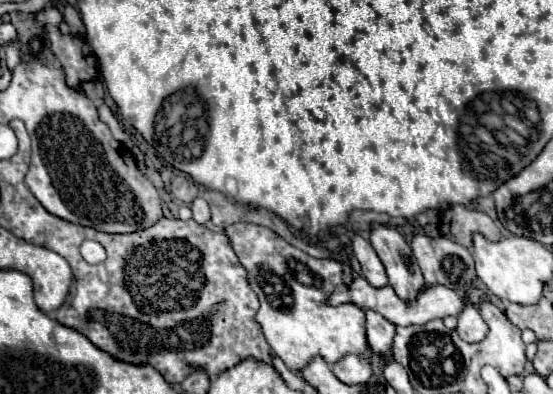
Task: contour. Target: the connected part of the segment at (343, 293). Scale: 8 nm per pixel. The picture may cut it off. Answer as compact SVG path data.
M363 276L355 278L351 282L349 288L345 286L337 286L335 292L331 294L331 304L337 306L337 304L343 304L343 302L353 302L357 304L359 308L367 310L375 310L379 312L381 316L385 316L389 322L393 322L395 326L409 326L409 324L425 324L425 322L431 322L435 318L447 318L447 316L459 316L461 310L465 306L475 306L475 308L481 308L485 302L487 302L487 294L479 288L479 286L471 286L469 290L465 290L465 294L459 294L457 290L453 288L447 288L447 286L441 286L441 284L435 284L435 286L425 286L425 294L417 294L417 302L401 302L401 298L397 298L395 290L387 284L383 288L375 288L371 286Z

